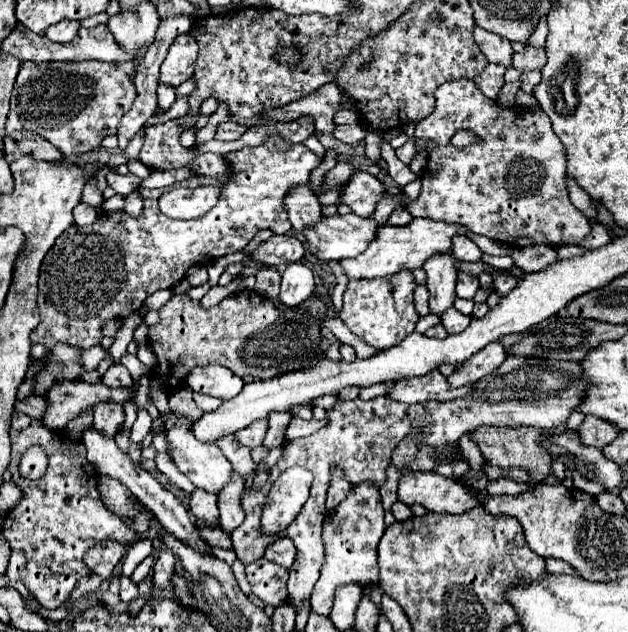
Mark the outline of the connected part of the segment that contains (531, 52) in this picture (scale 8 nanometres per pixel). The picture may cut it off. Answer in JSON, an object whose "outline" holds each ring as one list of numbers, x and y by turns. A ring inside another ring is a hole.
{"outline":[[526,43,526,49,520,53,514,53,514,67,522,69,522,71,530,71,530,69,542,69,546,63,546,51,544,47,534,47,530,43]]}

